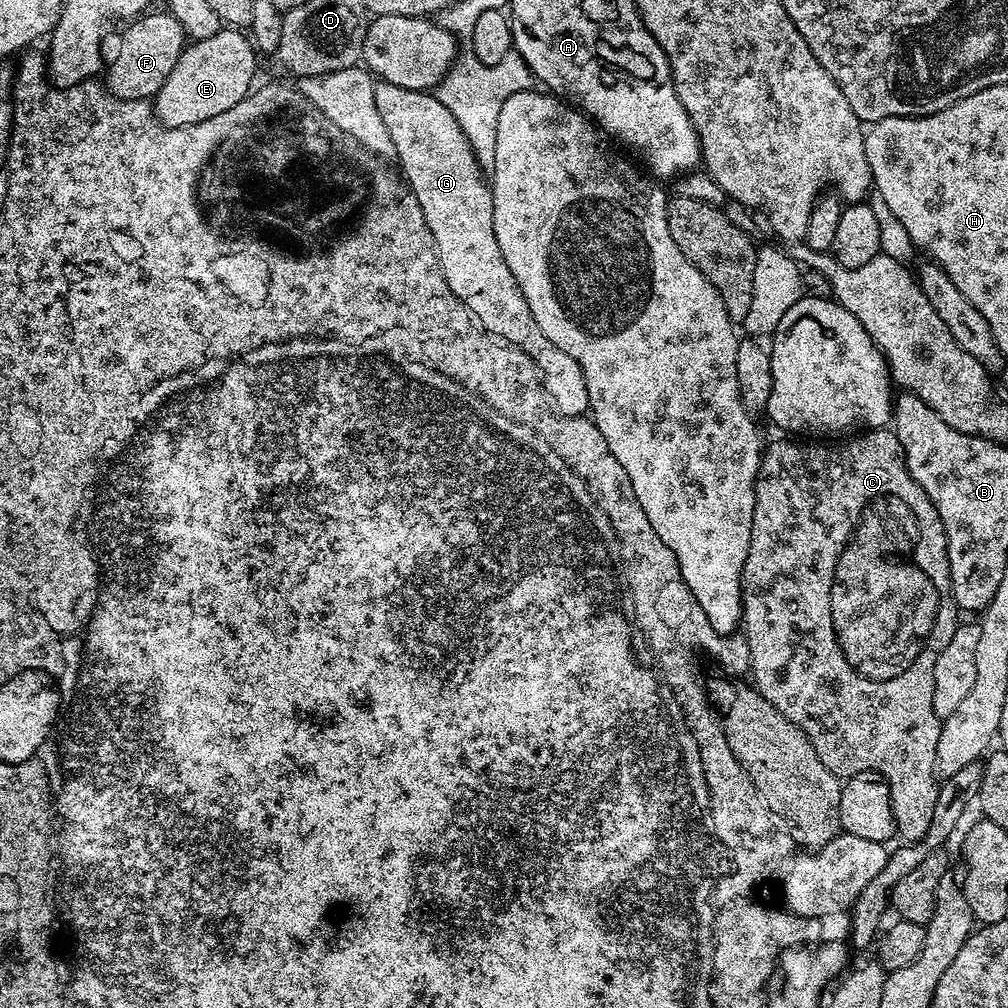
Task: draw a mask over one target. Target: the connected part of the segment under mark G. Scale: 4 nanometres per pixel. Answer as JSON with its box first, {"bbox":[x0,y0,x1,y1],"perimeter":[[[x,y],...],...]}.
{"bbox":[374,82,589,416],"perimeter":[[[383,82],[377,83],[374,90],[374,103],[378,105],[378,114],[382,114],[382,122],[386,122],[390,142],[394,142],[396,147],[395,159],[400,160],[399,171],[407,187],[414,194],[418,206],[422,206],[426,226],[430,226],[430,234],[436,243],[440,269],[450,290],[454,290],[456,297],[471,310],[472,315],[480,321],[480,325],[490,335],[499,336],[507,344],[517,344],[536,363],[536,369],[540,371],[544,381],[544,391],[548,393],[549,400],[561,416],[585,415],[589,407],[586,378],[582,366],[574,362],[570,354],[558,350],[558,346],[554,346],[554,342],[550,342],[550,338],[542,334],[538,322],[534,322],[534,314],[530,314],[530,306],[526,306],[526,298],[514,274],[510,274],[510,266],[506,266],[506,258],[502,258],[498,238],[494,238],[494,202],[489,181],[485,177],[484,180],[480,177],[481,166],[471,150],[466,134],[459,128],[450,110],[442,105],[431,91],[406,90],[402,86]]]}

